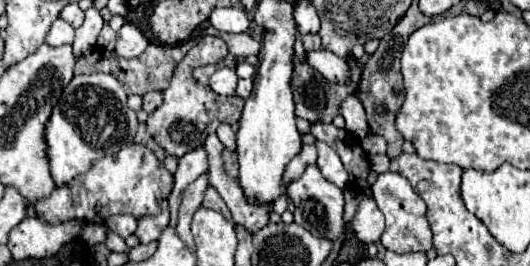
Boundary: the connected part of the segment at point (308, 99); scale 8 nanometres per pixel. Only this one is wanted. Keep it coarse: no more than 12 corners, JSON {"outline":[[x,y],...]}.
{"outline":[[347,56],[349,82],[327,82],[305,62],[295,64],[295,114],[315,122],[337,116],[357,92],[363,64]]}

